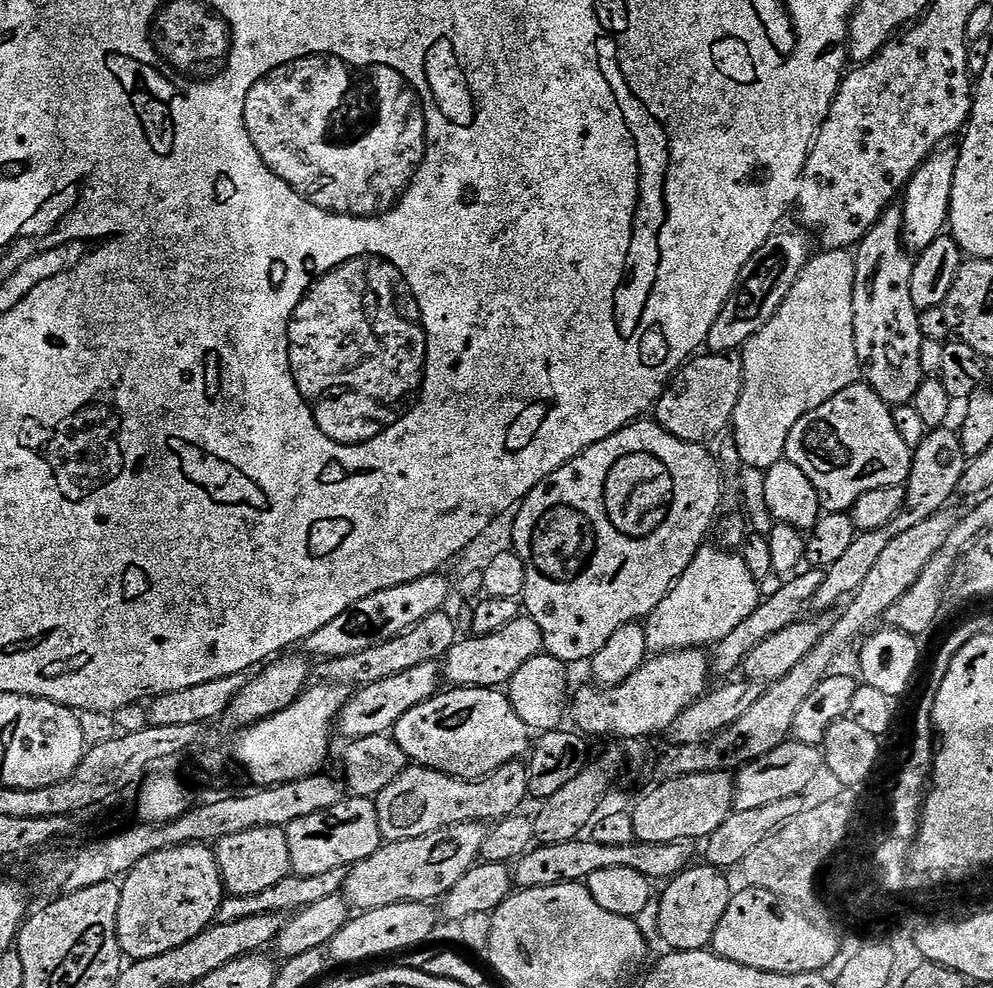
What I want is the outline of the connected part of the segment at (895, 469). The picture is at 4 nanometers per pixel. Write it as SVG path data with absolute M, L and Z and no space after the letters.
M866 382L851 384L842 394L834 394L830 402L822 402L818 410L810 410L800 418L786 438L784 456L818 490L820 507L824 512L848 512L866 494L866 490L882 490L882 486L907 485L908 475L912 469L914 452L902 442L898 426L892 417L892 408Z

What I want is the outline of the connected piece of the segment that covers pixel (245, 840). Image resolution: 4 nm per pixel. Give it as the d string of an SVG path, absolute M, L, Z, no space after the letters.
M255 828L242 834L230 834L215 841L214 851L220 876L228 896L250 896L270 890L292 872L288 834L282 828Z

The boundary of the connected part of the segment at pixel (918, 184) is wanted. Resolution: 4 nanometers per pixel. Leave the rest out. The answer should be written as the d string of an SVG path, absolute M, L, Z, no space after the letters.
M941 146L928 155L922 166L910 178L908 187L902 193L902 211L904 213L904 246L909 252L919 254L948 228L950 194L954 190L954 170L958 166L960 149L956 146Z

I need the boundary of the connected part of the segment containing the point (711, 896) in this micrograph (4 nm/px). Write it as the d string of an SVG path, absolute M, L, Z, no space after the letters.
M689 866L688 869L681 876L673 876L672 879L667 883L665 888L668 888L664 892L664 897L658 900L660 906L660 938L661 941L666 945L669 949L675 950L677 952L699 952L701 950L707 949L709 945L712 943L712 939L714 938L714 930L718 930L718 922L722 922L722 914L726 914L726 906L732 900L732 893L734 891L733 885L728 885L728 880L723 871L718 868L710 868L707 866Z

